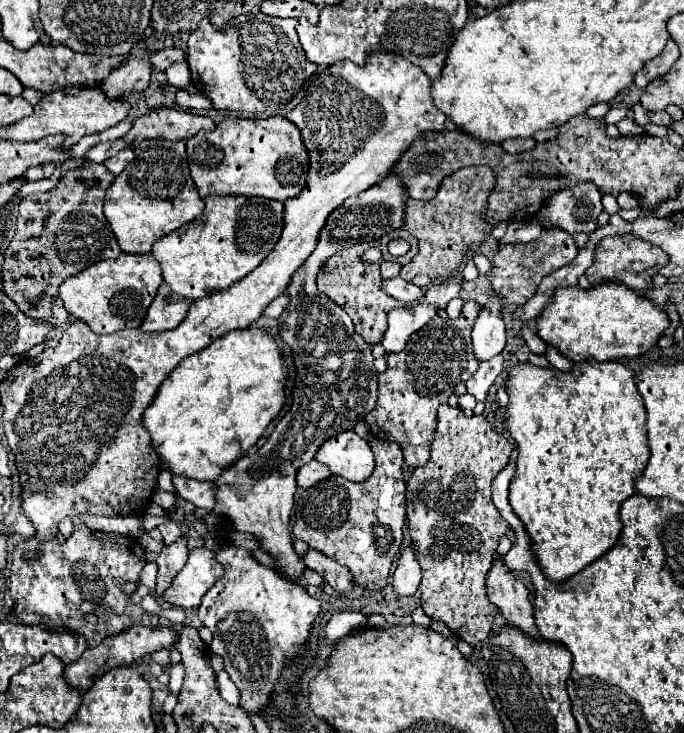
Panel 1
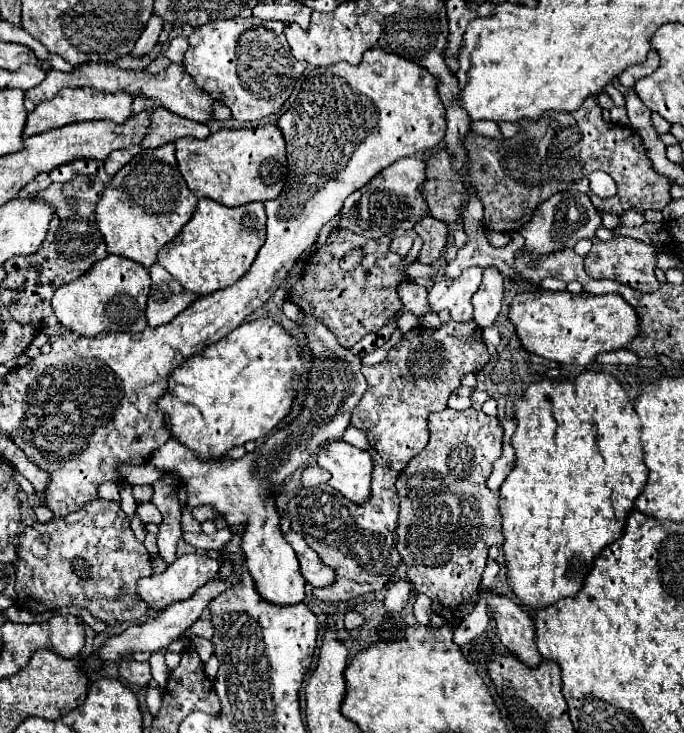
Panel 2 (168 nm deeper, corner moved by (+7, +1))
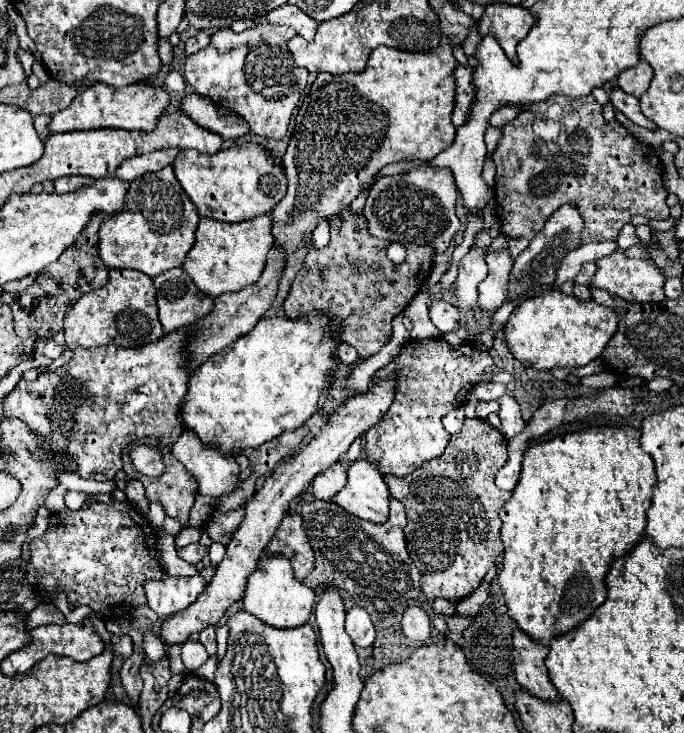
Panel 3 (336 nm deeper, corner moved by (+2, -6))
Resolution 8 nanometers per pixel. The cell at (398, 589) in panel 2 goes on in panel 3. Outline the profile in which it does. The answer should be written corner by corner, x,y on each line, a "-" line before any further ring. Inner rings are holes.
411,606
405,610
403,614
403,634
411,640
411,642
425,642
429,636
431,636
431,618
427,616
425,610
417,608
417,606

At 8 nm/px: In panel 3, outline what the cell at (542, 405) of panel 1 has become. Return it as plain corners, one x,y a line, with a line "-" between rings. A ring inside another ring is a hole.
595,426
535,444
525,452
521,480
499,512
505,544
499,586
507,614
535,642
549,642
581,626
607,598
605,574
613,560
629,554
645,538
655,466
651,456
641,450
639,438
641,432
629,426

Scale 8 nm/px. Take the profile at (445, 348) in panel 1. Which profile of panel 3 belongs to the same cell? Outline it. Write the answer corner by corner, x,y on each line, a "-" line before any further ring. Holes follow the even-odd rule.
443,338
409,340
409,344
401,348
397,360
375,374
375,380
379,380
397,372
399,384
391,408
365,434
367,460
375,462
383,476
391,474
403,478
415,472
423,462
439,458
451,438
443,428
441,418
465,404
469,390
483,378
483,372
491,364
493,358
489,352
479,350
473,344
451,350

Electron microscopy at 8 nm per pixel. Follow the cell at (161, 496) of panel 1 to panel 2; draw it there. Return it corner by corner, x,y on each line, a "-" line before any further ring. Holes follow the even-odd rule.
132,485
132,493
138,503
146,503
154,495
154,487
152,485

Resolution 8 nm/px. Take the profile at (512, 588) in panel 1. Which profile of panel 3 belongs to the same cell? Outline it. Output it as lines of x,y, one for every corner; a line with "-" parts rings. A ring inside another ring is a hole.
517,630
513,634
513,652
517,682
525,686
525,690
535,698
557,702
557,688
551,684
549,672
545,668
549,646
537,644
535,640
529,640
529,636
525,636
521,630

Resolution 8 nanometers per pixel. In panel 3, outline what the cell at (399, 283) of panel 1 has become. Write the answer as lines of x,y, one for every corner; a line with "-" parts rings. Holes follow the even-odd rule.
435,300
429,306
429,318
433,320
433,324
439,328
439,332
449,334
449,332
457,332
459,330
459,322
461,322
461,312
459,308
455,308
453,304
445,302
445,300

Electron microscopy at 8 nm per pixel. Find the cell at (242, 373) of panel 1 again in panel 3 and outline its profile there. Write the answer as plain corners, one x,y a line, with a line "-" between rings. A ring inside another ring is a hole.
307,312
295,320
277,316
259,320
249,334
211,356
189,376
189,390
183,402
183,424
205,444
217,446
227,454
237,454
241,448
257,448
277,438
283,430
299,428
315,414
321,396
331,384
331,372
337,368
335,352
341,342
337,328
341,328
341,324
335,324
325,312

